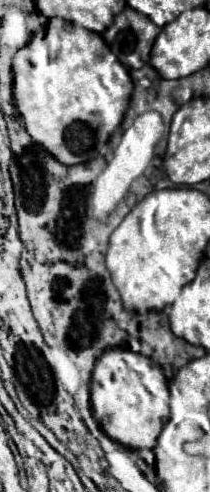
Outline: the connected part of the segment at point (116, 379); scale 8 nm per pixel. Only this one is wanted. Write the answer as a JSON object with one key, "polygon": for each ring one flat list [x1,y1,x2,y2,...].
{"polygon":[[113,347,97,360,90,385,93,418,115,442,139,450,153,448,169,420,170,392,161,366,127,347]]}

